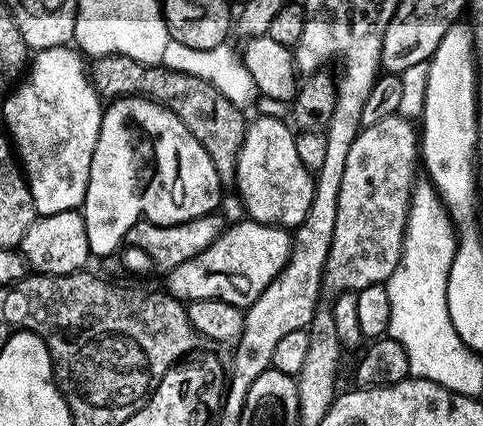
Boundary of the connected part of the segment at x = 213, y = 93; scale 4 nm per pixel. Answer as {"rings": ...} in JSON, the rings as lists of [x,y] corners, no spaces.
{"rings":[[[98,55],[90,63],[93,64],[88,64],[87,67],[88,80],[102,100],[112,101],[127,95],[140,95],[160,103],[162,107],[175,113],[175,117],[179,117],[179,121],[183,121],[186,129],[193,134],[195,141],[203,145],[222,184],[229,185],[234,182],[237,154],[245,141],[246,112],[236,107],[218,87],[191,73],[176,71],[164,65],[140,63],[122,55]]]}

